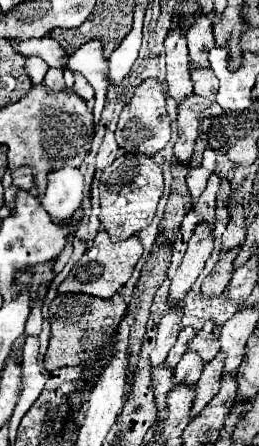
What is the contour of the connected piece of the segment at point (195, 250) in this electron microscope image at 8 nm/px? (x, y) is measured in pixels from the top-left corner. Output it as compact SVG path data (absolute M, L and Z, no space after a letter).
M201 223L193 237L189 239L189 245L187 245L187 251L185 251L185 257L177 269L177 273L173 275L171 279L171 289L169 289L169 297L167 297L167 303L171 307L183 303L187 291L191 289L191 285L195 283L195 279L199 277L199 273L203 271L205 267L205 261L207 257L211 255L213 251L213 235L211 231L207 229L205 223Z

